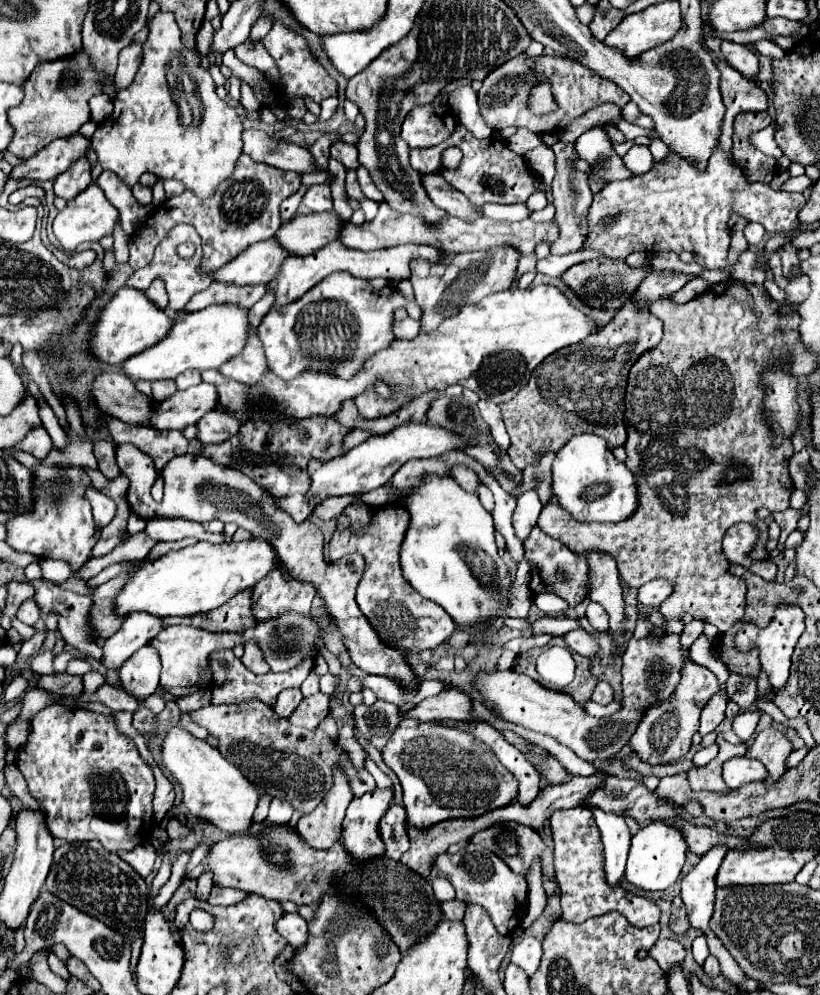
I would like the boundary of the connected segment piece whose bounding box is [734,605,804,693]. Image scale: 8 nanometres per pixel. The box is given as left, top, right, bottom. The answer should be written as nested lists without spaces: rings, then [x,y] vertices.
[[[782,605],[776,609],[776,617],[768,627],[758,627],[754,623],[742,623],[742,629],[736,633],[734,637],[734,649],[738,653],[748,653],[752,649],[760,651],[760,665],[762,671],[768,675],[770,687],[778,693],[784,689],[786,681],[788,681],[788,671],[790,671],[790,655],[798,643],[798,637],[804,631],[804,613],[800,611],[800,607],[792,607],[792,605]]]

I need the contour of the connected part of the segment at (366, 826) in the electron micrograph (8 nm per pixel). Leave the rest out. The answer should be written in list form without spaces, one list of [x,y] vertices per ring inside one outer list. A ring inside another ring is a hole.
[[[376,787],[374,791],[368,791],[350,801],[342,825],[342,843],[348,847],[348,853],[352,851],[354,857],[378,857],[384,853],[384,843],[380,841],[376,825],[386,813],[392,795],[392,787]]]

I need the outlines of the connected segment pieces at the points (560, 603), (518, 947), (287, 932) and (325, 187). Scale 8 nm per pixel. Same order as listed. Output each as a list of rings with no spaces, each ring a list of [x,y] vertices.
[[[556,593],[534,595],[534,605],[538,605],[548,615],[556,615],[556,613],[562,613],[564,609],[568,609],[568,603],[564,599],[560,599]]]
[[[524,937],[512,949],[512,963],[522,967],[528,977],[532,977],[536,973],[536,969],[540,965],[540,957],[542,957],[542,941],[538,941],[534,937]]]
[[[284,913],[284,917],[280,917],[280,923],[276,923],[276,929],[294,949],[300,949],[302,945],[306,945],[308,923],[300,915]]]
[[[320,183],[320,185],[310,185],[302,197],[302,207],[310,211],[328,211],[332,209],[332,199],[330,199],[330,183]]]

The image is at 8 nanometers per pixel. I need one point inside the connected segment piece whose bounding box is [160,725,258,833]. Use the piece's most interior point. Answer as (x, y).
(212, 789)

